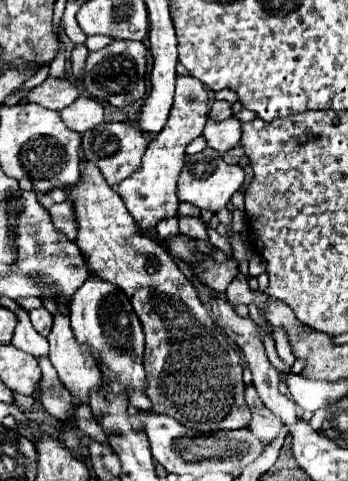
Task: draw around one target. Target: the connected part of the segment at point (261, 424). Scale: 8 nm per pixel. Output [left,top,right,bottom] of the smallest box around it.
[245,385,283,443]

